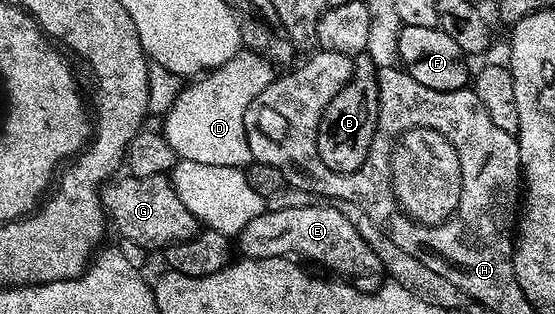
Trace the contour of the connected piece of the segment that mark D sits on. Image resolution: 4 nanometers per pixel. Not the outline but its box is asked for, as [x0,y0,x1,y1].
[161,51,276,169]

